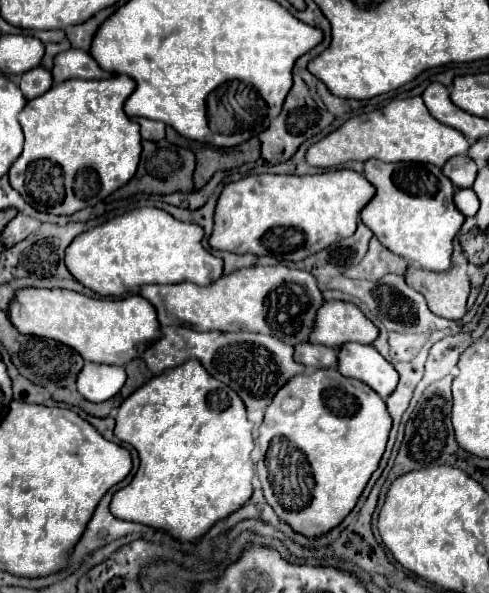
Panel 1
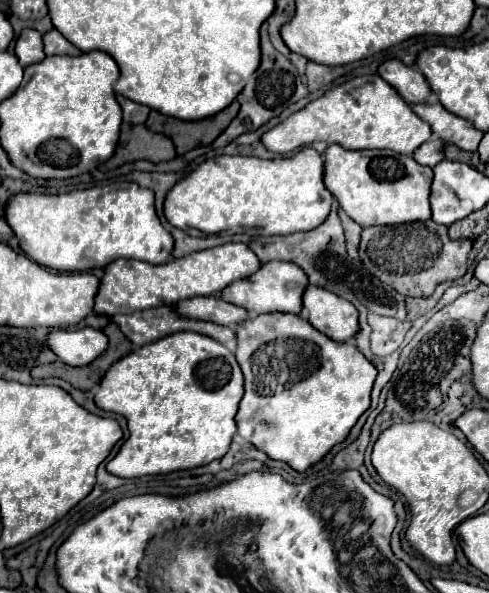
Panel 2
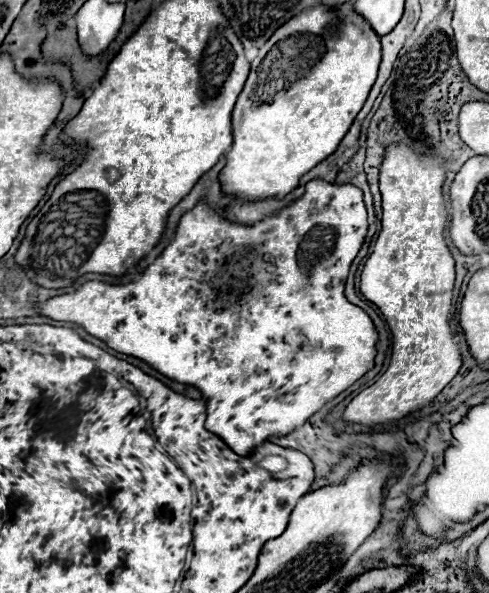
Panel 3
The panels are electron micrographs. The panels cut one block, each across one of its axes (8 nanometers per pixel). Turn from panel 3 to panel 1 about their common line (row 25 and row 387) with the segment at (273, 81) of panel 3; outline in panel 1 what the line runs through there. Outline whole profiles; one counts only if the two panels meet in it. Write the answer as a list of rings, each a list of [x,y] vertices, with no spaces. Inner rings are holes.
[[[312,370],[306,374],[300,374],[296,378],[292,378],[292,382],[288,382],[288,386],[284,386],[276,398],[272,400],[272,404],[266,408],[266,418],[260,426],[260,436],[258,436],[258,446],[260,446],[260,460],[256,462],[256,474],[262,482],[262,490],[264,490],[264,498],[266,502],[274,508],[274,512],[278,514],[278,518],[282,522],[286,522],[294,532],[306,536],[306,538],[318,538],[324,536],[326,532],[330,532],[332,528],[336,528],[338,524],[342,524],[342,520],[354,510],[354,506],[358,504],[358,498],[362,496],[368,480],[372,478],[372,474],[378,470],[382,454],[386,450],[386,442],[388,442],[388,432],[392,428],[392,418],[386,412],[386,402],[366,384],[362,384],[360,380],[350,380],[344,378],[338,370]]]

